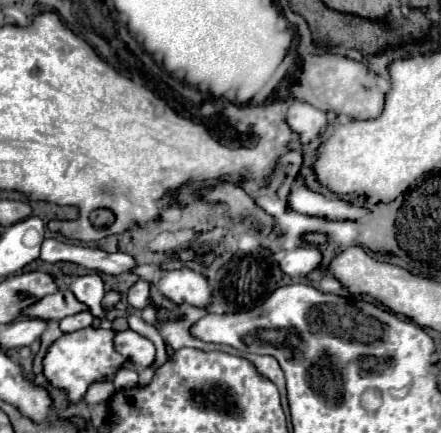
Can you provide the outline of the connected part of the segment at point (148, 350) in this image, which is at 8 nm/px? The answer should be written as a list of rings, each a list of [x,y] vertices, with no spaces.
[[[131,329],[117,333],[115,349],[119,349],[119,353],[123,353],[131,363],[141,367],[149,367],[155,361],[155,345]]]

